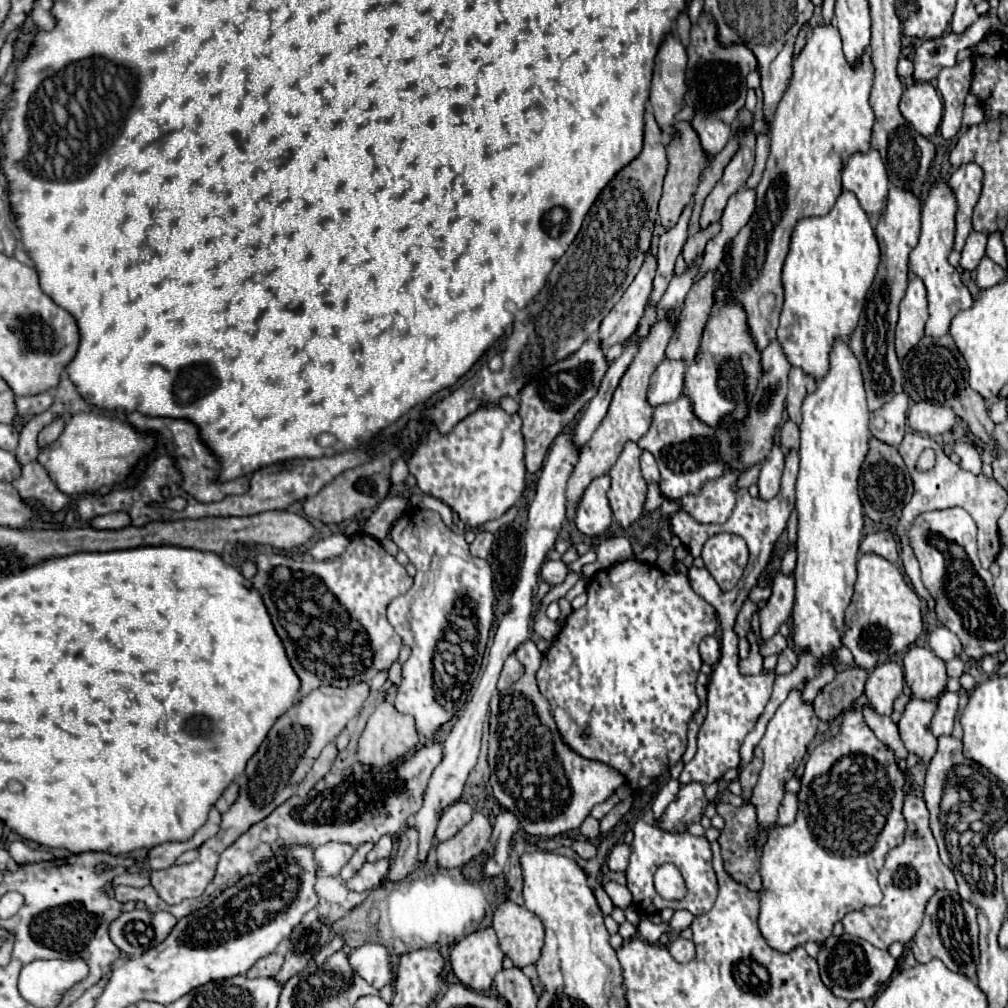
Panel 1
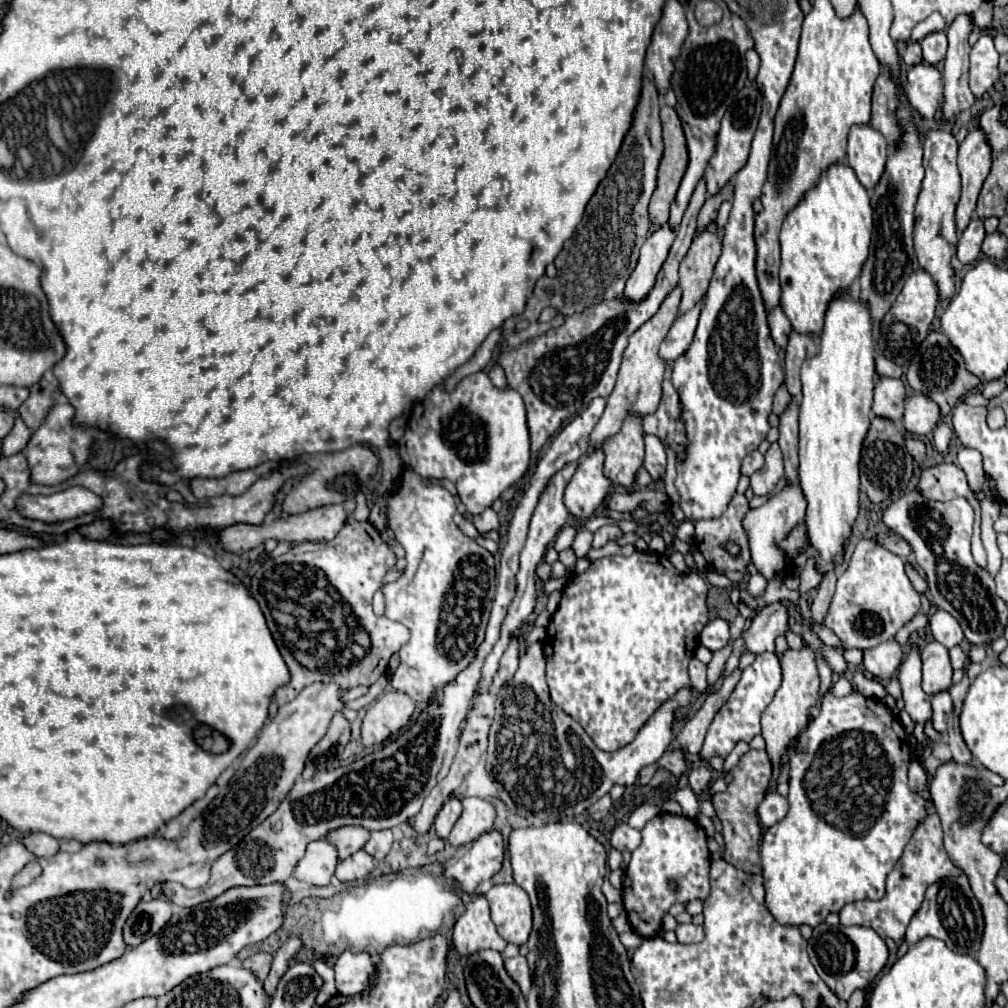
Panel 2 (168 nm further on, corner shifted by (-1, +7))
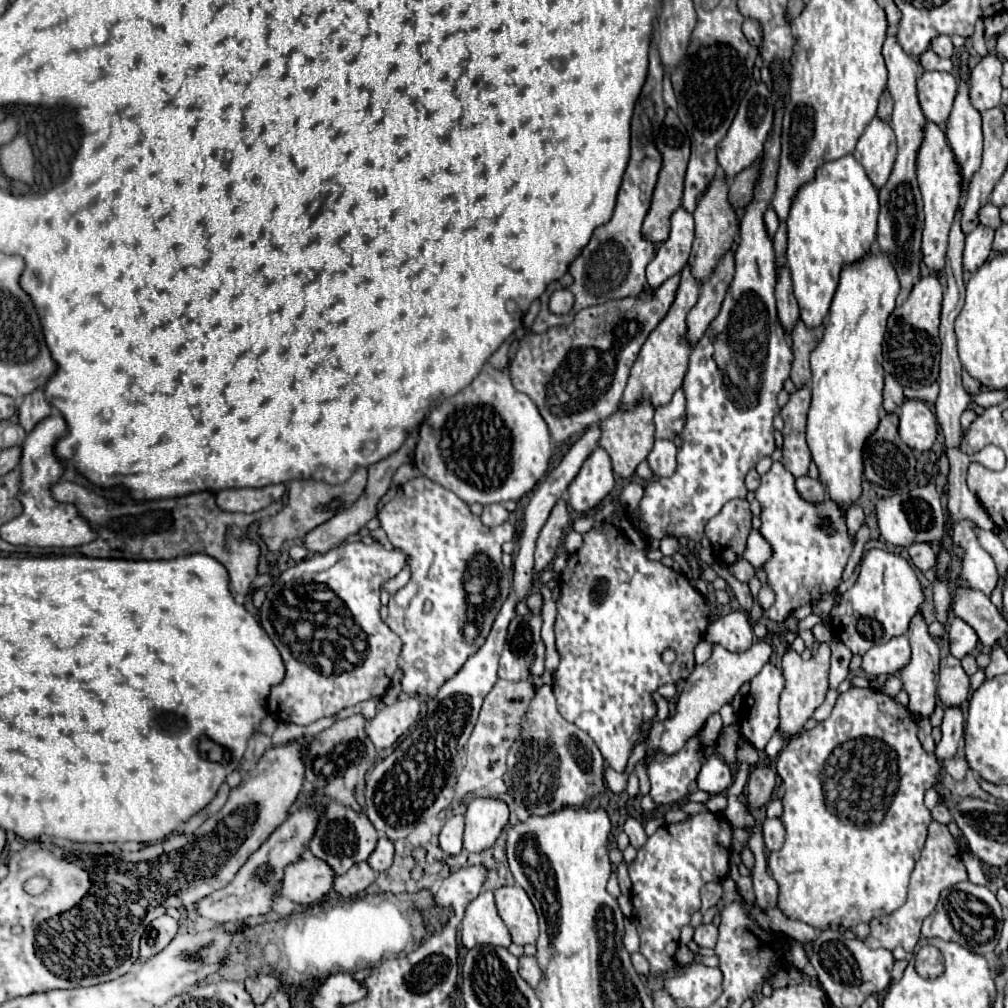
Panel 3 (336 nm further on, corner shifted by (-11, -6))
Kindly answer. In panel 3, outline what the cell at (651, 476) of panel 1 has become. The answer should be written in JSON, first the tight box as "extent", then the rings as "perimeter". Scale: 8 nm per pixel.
{"extent":[647,440,677,478],"perimeter":[[[655,440],[655,446],[647,458],[655,478],[669,478],[675,472],[677,448],[671,440]]]}

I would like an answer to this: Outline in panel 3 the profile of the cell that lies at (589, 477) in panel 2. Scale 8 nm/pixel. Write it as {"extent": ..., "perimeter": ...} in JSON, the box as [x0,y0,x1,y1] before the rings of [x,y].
{"extent":[569,448,615,514],"perimeter":[[[597,448],[581,466],[579,474],[569,486],[569,506],[577,514],[587,514],[603,502],[615,488],[611,458],[603,448]]]}

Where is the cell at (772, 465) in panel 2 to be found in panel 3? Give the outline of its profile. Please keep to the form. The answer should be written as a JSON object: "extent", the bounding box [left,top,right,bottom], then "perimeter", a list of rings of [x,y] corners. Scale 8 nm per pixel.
{"extent":[755,462,853,622],"perimeter":[[[773,462],[771,470],[761,476],[761,486],[755,492],[761,504],[761,528],[759,532],[773,548],[773,558],[763,566],[767,572],[767,584],[775,590],[775,604],[763,614],[775,622],[783,622],[795,608],[819,600],[825,592],[841,580],[841,572],[849,560],[853,538],[847,534],[845,516],[827,500],[821,504],[809,504],[799,498],[795,490],[795,478],[781,462]]]}

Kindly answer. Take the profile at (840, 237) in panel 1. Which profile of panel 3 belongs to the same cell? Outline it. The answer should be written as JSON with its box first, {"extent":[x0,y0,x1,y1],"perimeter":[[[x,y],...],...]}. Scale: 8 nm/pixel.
{"extent":[787,154,877,328],"perimeter":[[[851,154],[823,164],[815,180],[799,188],[787,218],[787,266],[801,308],[801,320],[807,328],[819,328],[827,318],[841,270],[865,258],[873,248],[877,214],[877,190]]]}

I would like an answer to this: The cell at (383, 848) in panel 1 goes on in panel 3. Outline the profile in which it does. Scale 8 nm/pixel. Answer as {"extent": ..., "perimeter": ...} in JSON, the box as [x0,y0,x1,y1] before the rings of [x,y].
{"extent":[367,836,395,872],"perimeter":[[[381,836],[377,842],[377,848],[373,850],[373,854],[367,858],[369,866],[377,872],[385,872],[389,870],[389,866],[393,864],[393,856],[395,856],[395,846],[387,836]]]}

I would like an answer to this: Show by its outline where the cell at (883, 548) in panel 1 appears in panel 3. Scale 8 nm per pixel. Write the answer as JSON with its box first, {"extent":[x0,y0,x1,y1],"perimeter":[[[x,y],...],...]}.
{"extent":[907,542,935,572],"perimeter":[[[923,542],[911,544],[911,546],[907,548],[907,554],[909,554],[911,562],[913,562],[921,572],[925,572],[925,570],[929,570],[929,568],[935,566],[935,552],[933,552],[931,546],[927,546],[927,544],[923,544]]]}

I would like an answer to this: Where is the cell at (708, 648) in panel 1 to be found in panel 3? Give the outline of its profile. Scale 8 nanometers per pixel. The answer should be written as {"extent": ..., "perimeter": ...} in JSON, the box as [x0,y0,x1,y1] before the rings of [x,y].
{"extent":[705,612,753,652],"perimeter":[[[731,612],[711,622],[705,640],[723,646],[729,652],[745,652],[753,644],[753,628],[747,622],[747,614]]]}

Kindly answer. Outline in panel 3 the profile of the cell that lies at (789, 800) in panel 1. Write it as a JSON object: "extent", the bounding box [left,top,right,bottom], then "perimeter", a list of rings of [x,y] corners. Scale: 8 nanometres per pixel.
{"extent":[763,818,785,850],"perimeter":[[[767,818],[763,822],[763,838],[769,850],[779,850],[785,842],[785,826],[781,818]]]}

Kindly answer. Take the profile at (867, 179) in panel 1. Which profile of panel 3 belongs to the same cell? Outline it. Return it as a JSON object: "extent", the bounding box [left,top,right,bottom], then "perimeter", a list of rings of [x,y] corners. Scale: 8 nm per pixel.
{"extent":[853,116,897,190],"perimeter":[[[875,116],[861,134],[853,156],[865,168],[877,190],[885,186],[897,156],[897,144],[891,126]]]}

